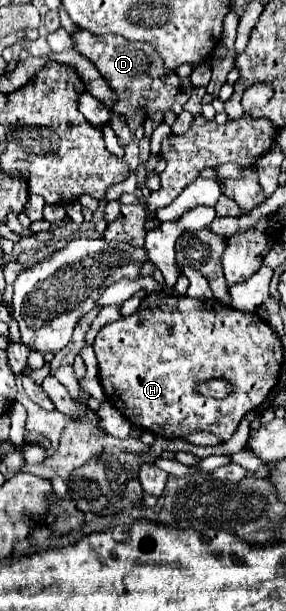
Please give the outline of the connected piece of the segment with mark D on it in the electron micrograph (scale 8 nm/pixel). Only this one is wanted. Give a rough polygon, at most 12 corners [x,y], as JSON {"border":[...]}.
{"border":[[76,29],[118,93],[114,113],[182,113],[190,79],[152,45]]}

